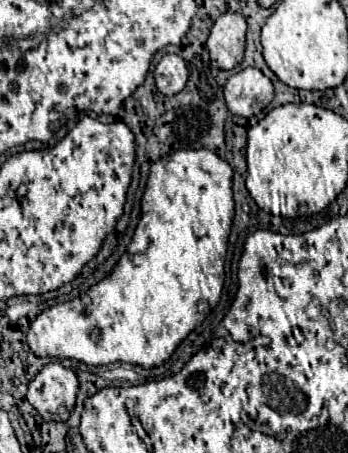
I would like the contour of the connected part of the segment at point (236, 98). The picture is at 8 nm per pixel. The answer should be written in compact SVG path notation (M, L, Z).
M247 67L229 77L225 85L225 101L233 115L255 117L273 101L273 83L257 67Z

